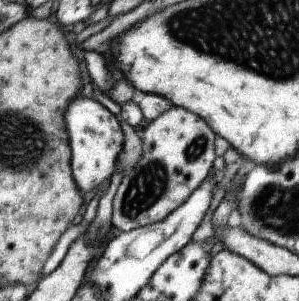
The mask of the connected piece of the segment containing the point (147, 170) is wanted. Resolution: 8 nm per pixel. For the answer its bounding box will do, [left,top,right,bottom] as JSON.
[112,106,217,232]

